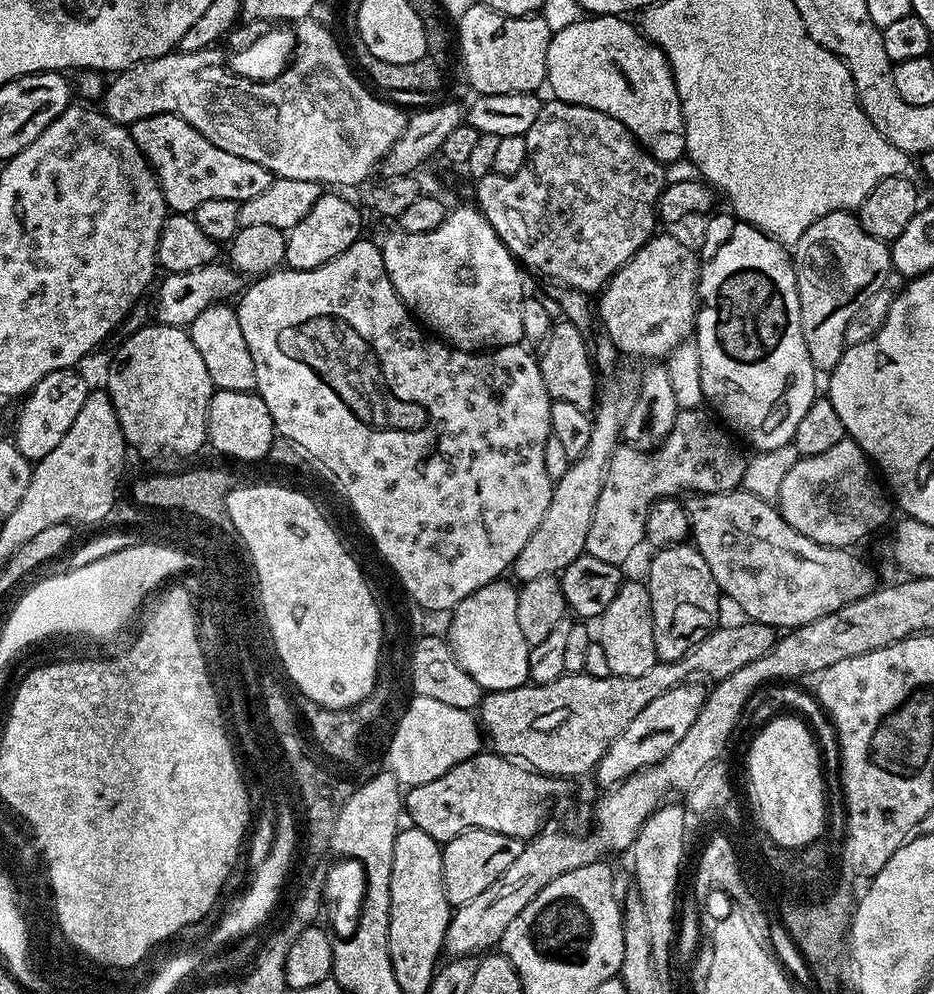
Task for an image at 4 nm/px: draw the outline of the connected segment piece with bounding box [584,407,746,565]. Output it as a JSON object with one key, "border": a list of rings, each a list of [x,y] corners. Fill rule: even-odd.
{"border":[[[703,407],[677,411],[670,434],[666,434],[663,442],[651,450],[639,446],[618,446],[612,451],[608,458],[604,479],[600,482],[598,502],[594,506],[594,518],[590,518],[590,534],[586,534],[584,550],[587,555],[599,558],[601,562],[623,565],[624,560],[631,558],[632,551],[639,544],[645,543],[646,514],[654,500],[676,498],[681,495],[679,492],[718,494],[734,492],[741,487],[746,463],[745,454],[743,456],[740,453],[741,445],[729,435],[723,423],[717,422],[711,415],[708,417],[704,411]]]}

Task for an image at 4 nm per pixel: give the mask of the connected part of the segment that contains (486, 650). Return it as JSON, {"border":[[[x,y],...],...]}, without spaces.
{"border":[[[501,578],[474,590],[458,606],[451,609],[450,617],[452,621],[448,624],[446,639],[449,648],[451,648],[458,666],[478,682],[478,686],[488,692],[497,692],[498,690],[510,690],[519,688],[521,684],[528,680],[528,649],[529,645],[526,638],[522,638],[522,629],[518,627],[518,591],[515,583],[507,584],[507,579]]]}

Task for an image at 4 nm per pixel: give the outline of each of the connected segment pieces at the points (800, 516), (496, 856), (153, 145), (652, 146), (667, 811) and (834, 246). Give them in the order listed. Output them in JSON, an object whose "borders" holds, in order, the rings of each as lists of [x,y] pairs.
{"borders":[[[[847,436],[825,454],[799,457],[779,486],[776,504],[786,522],[800,534],[835,548],[853,547],[887,522],[892,507],[871,461]]],[[[468,828],[454,839],[447,841],[442,848],[442,882],[446,890],[446,898],[453,909],[466,906],[482,890],[490,890],[502,874],[514,863],[514,858],[522,854],[525,841],[514,838],[510,834],[498,834],[494,830]]],[[[174,112],[166,114],[154,114],[150,118],[142,118],[130,125],[132,140],[140,147],[140,152],[148,161],[152,171],[156,174],[156,181],[160,189],[164,191],[165,205],[176,214],[195,213],[202,202],[209,198],[230,198],[231,200],[242,201],[246,198],[254,198],[254,194],[262,194],[266,186],[270,186],[274,179],[271,172],[266,171],[258,162],[250,162],[246,158],[238,158],[210,142],[194,126],[187,124],[181,116]]],[[[592,14],[574,22],[574,26],[566,26],[566,30],[554,32],[546,54],[546,70],[548,71],[546,84],[549,89],[552,87],[551,95],[557,100],[564,100],[568,104],[577,104],[578,106],[590,106],[594,110],[602,110],[602,114],[610,114],[610,118],[618,118],[618,122],[622,122],[622,126],[626,126],[626,130],[632,132],[632,137],[646,149],[650,156],[653,156],[659,164],[671,166],[679,156],[683,157],[686,152],[684,146],[684,115],[682,114],[682,106],[678,98],[672,67],[663,50],[652,40],[649,40],[633,21],[631,24],[628,20],[631,19],[625,18],[623,15],[597,16]]],[[[665,802],[656,809],[650,818],[638,830],[638,838],[632,843],[630,857],[636,867],[636,888],[644,913],[646,914],[646,930],[650,934],[650,950],[652,959],[657,965],[664,963],[673,955],[677,936],[678,899],[676,887],[680,884],[680,863],[684,860],[683,814],[685,805]]],[[[831,212],[798,238],[794,246],[796,265],[796,285],[798,286],[798,306],[802,318],[802,334],[806,338],[806,350],[812,359],[812,365],[821,373],[831,373],[838,366],[846,347],[846,326],[850,318],[874,294],[885,291],[888,275],[893,275],[892,250],[885,241],[874,238],[862,230],[859,215],[847,212]]]]}

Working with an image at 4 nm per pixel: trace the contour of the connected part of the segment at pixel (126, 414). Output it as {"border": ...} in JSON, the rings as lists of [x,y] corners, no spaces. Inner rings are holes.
{"border":[[[152,322],[149,328],[140,328],[120,349],[116,352],[116,357],[112,360],[112,369],[108,372],[108,385],[106,385],[108,397],[112,399],[114,410],[118,414],[118,422],[122,426],[122,434],[129,445],[132,444],[140,452],[145,452],[148,456],[156,456],[159,452],[185,452],[192,456],[200,447],[208,444],[208,407],[212,401],[213,386],[210,373],[206,371],[206,362],[202,362],[202,354],[194,347],[191,335],[185,329],[175,328],[169,324]]]}

